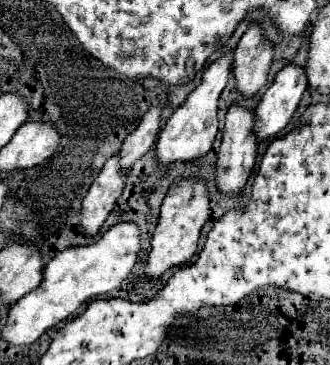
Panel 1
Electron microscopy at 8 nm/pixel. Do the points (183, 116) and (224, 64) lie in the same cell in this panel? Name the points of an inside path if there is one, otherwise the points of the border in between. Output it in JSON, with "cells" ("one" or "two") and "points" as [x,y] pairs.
{"cells":"one","points":[[203,92]]}

